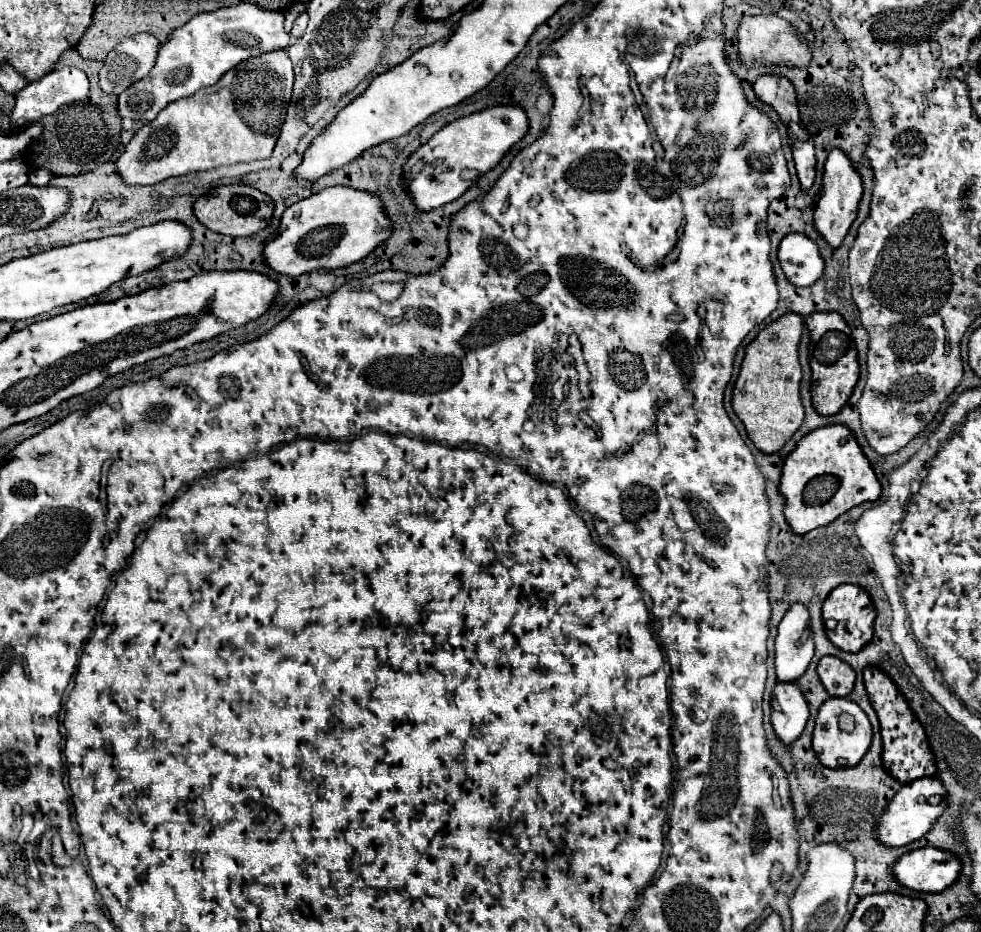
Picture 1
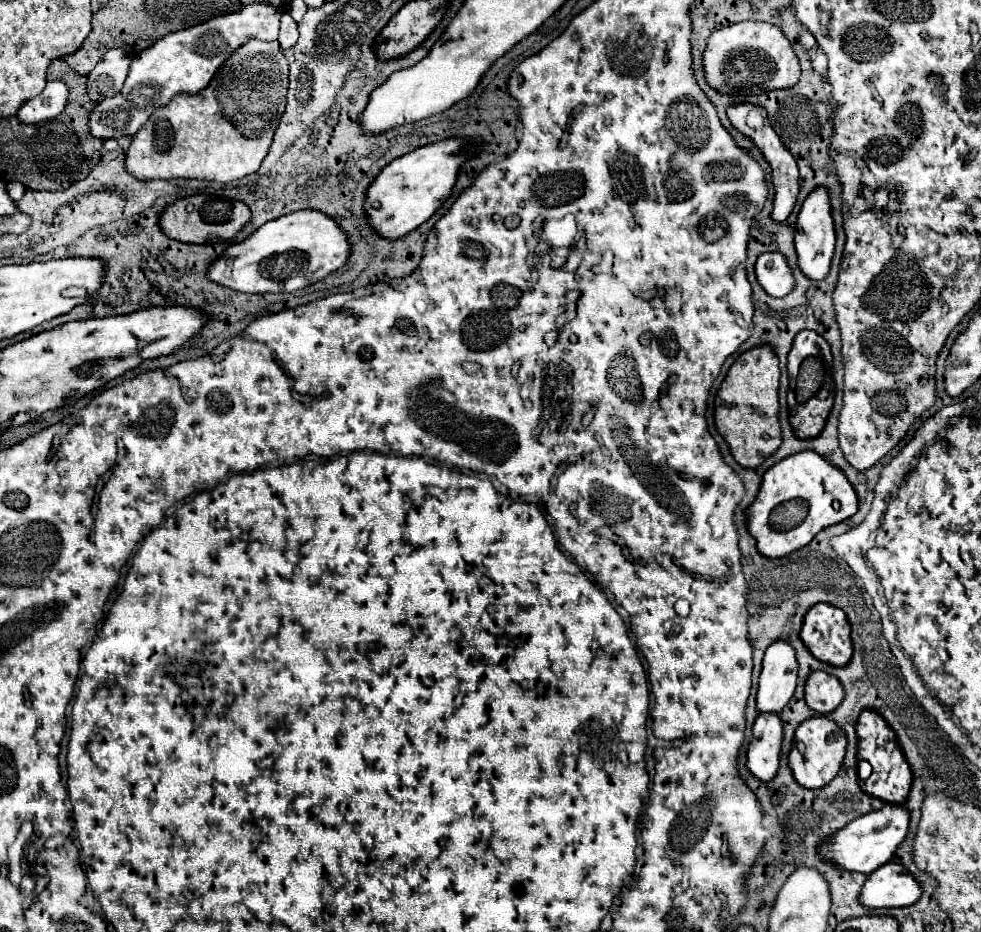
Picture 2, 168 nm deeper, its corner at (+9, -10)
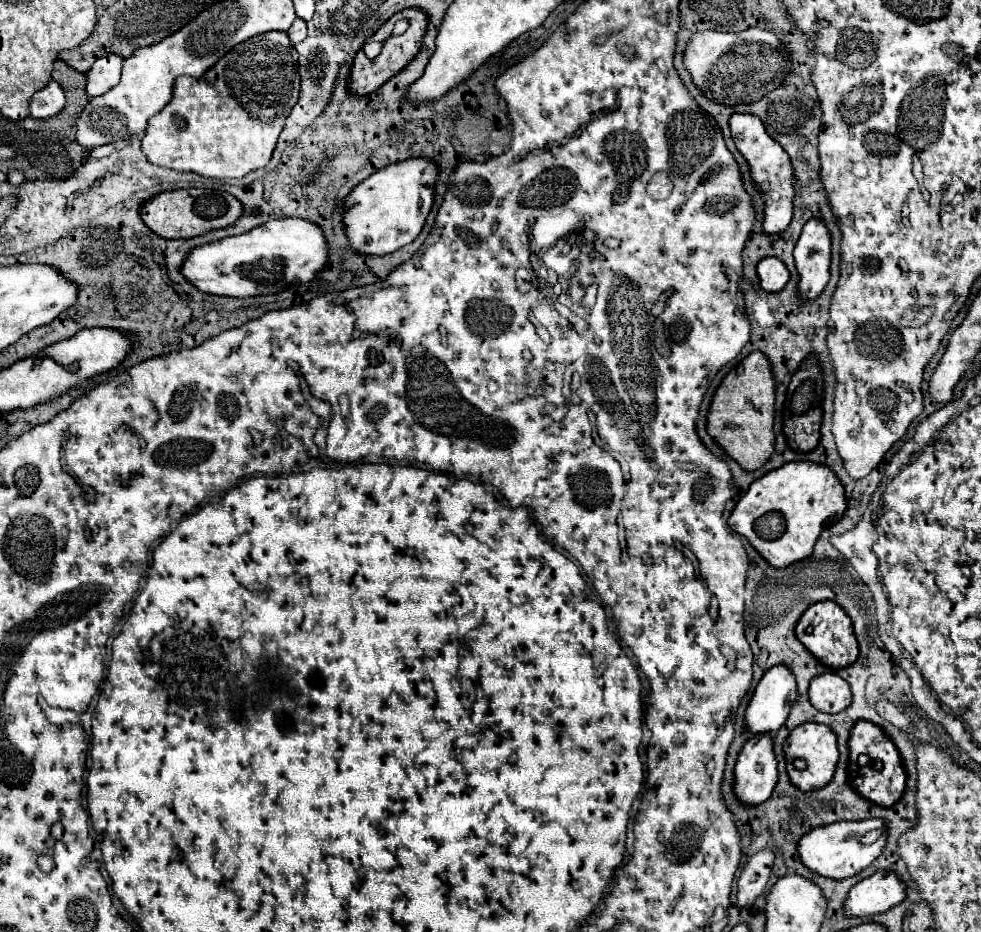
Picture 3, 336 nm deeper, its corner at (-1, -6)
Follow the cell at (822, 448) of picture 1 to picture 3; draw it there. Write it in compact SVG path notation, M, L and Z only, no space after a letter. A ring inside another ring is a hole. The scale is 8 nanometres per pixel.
M787 462L777 470L767 472L763 478L755 480L747 494L735 506L729 524L735 532L743 534L751 546L775 568L789 566L811 554L819 532L829 522L831 514L843 514L847 510L847 496L841 480L819 462ZM769 512L781 512L785 518L785 532L775 538L765 538L757 532L757 520Z

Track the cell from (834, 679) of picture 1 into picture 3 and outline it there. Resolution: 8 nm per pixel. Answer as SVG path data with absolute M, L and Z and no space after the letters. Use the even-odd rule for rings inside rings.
M825 672L811 680L809 700L817 710L837 714L851 704L851 688L837 672Z

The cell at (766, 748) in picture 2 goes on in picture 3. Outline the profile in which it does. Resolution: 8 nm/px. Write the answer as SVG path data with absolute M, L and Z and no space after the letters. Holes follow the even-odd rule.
M773 734L751 736L735 764L735 794L745 804L765 802L777 780L777 756L773 752Z

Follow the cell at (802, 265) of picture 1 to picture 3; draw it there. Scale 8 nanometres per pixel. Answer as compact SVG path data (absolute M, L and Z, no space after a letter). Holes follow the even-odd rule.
M763 258L759 264L757 264L757 274L759 274L759 280L761 280L761 288L767 290L767 292L779 292L787 286L789 282L789 270L787 266L779 260L779 258Z

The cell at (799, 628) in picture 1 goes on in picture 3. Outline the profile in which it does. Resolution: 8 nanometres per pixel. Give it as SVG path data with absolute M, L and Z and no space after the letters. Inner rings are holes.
M783 664L771 666L757 684L745 712L747 728L753 734L777 732L785 724L795 698L797 682L795 676L791 676L791 670L783 668Z

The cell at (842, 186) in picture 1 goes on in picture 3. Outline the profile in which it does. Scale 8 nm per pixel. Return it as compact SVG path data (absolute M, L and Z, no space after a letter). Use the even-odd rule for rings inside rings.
M811 218L801 232L793 254L801 276L799 294L805 300L813 300L831 278L831 236L827 224L823 224L819 218Z

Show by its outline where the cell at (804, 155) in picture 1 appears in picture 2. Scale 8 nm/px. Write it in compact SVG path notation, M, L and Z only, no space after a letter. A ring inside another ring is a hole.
M735 104L735 106L727 108L727 118L731 120L733 128L737 128L743 136L747 136L763 152L763 158L769 162L769 166L771 166L771 184L775 186L771 220L773 222L785 222L789 218L789 214L793 212L793 206L795 206L795 200L797 200L797 192L799 192L797 162L793 160L791 152L781 144L779 136L773 134L773 128L771 128L771 124L769 124L769 120L765 116L765 110L753 108L753 104Z

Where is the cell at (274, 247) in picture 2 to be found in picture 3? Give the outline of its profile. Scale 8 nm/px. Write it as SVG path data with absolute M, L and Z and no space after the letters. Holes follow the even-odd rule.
M279 218L245 234L191 250L183 264L183 276L201 292L249 298L273 294L291 284L307 284L327 266L327 262L329 244L319 224L305 218Z

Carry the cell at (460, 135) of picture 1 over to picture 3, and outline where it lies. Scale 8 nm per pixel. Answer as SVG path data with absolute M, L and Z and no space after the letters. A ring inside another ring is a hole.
M407 158L377 170L345 198L345 232L361 254L383 256L413 242L421 232L433 202L439 164L433 158Z

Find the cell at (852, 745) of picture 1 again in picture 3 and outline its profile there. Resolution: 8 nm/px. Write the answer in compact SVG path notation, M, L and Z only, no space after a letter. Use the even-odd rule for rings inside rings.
M807 722L807 724L797 726L797 728L789 734L783 750L785 750L785 758L787 758L787 774L789 774L791 782L793 782L799 790L803 790L803 792L807 792L807 790L819 790L819 788L823 788L827 782L831 782L831 776L835 774L835 768L837 768L837 764L839 764L839 748L837 748L835 732L831 732L831 728L825 726L825 724ZM795 758L805 758L805 760L807 760L807 768L805 768L805 770L797 770L797 768L793 766L793 760L795 760Z

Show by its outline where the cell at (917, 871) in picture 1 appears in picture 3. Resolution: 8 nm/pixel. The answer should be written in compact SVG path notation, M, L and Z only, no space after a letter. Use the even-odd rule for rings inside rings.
M875 872L857 882L845 900L847 916L873 916L901 904L907 896L905 882L895 872Z

